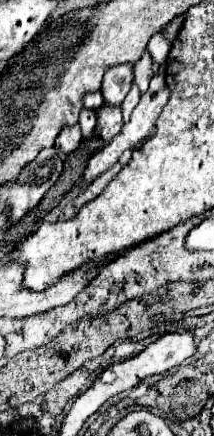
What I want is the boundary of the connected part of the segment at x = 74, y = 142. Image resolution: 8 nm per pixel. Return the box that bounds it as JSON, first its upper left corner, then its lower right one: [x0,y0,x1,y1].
[56,126,82,154]

